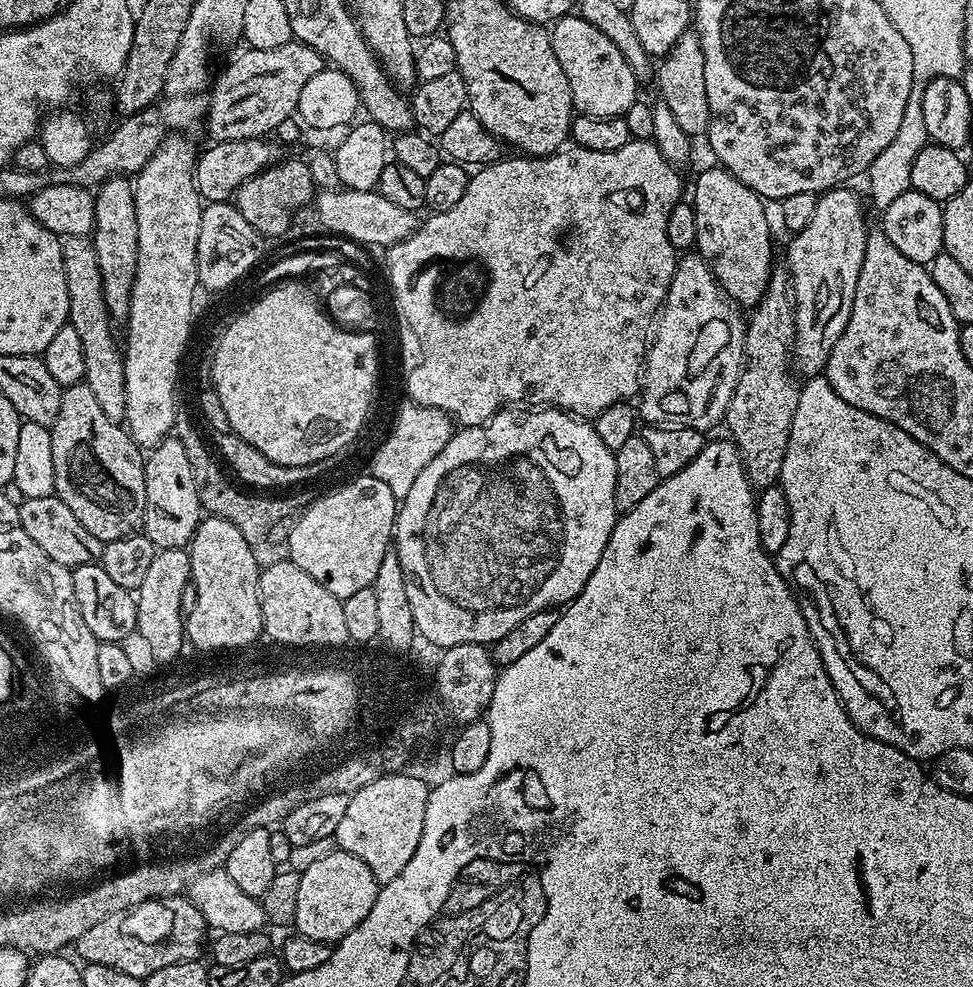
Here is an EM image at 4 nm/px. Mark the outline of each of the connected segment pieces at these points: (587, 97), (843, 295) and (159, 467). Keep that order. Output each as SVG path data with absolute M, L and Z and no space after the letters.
M569 14L551 25L554 54L570 82L572 106L585 116L623 116L638 98L638 85L630 62L598 26L590 26L579 14Z
M837 186L819 193L810 222L806 222L803 230L793 235L788 244L786 272L790 277L792 303L796 306L796 339L792 345L791 363L804 378L823 373L828 365L830 350L834 350L834 342L838 342L842 330L846 330L846 322L850 322L850 306L854 302L854 290L858 286L858 274L862 270L862 258L866 254L866 238L870 229L870 223L864 217L863 202L850 189L848 186Z
M169 438L147 453L144 461L146 474L146 510L144 511L143 535L162 548L188 548L192 535L202 519L198 498L198 486L190 458L186 458L186 446L175 438Z

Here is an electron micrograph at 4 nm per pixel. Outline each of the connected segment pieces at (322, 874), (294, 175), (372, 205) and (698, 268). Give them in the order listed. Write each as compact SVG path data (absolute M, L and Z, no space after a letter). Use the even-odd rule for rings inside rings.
M339 850L326 854L326 858L300 873L295 931L306 938L339 942L366 918L366 914L370 914L370 906L374 906L374 898L378 898L380 885L362 858L354 858L354 854Z
M281 159L279 164L273 164L259 176L252 176L234 194L236 208L260 232L261 237L280 236L288 228L292 220L292 212L307 205L314 196L314 183L307 163L301 160Z
M341 187L337 191L317 191L311 201L312 216L321 224L323 231L328 234L343 236L345 240L354 240L361 246L381 244L384 250L392 245L410 238L418 227L416 212L406 210L395 202L382 198L379 190L367 192Z
M692 250L677 259L674 278L670 282L670 290L664 299L644 361L642 387L638 393L638 416L645 425L709 430L723 421L744 366L746 320L740 315L742 312L736 301L722 290L699 252Z

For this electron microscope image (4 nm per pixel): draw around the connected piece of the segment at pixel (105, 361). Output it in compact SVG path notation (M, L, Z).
M69 236L60 245L62 266L66 274L66 294L70 294L68 323L78 330L82 338L82 354L86 354L86 370L83 383L90 386L94 398L102 405L106 418L117 422L126 414L126 374L121 345L112 337L114 321L108 315L102 294L102 274L98 270L98 258L94 254L91 239L86 236Z

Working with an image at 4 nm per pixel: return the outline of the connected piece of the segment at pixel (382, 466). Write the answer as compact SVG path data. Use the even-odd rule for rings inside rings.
M404 402L396 412L396 421L393 422L384 444L378 445L372 456L370 475L378 478L378 482L383 482L389 488L390 494L394 494L397 502L404 500L406 494L410 494L410 486L414 486L418 474L422 474L422 470L426 470L426 466L430 466L434 458L438 458L442 446L450 442L453 431L452 417L442 410Z

